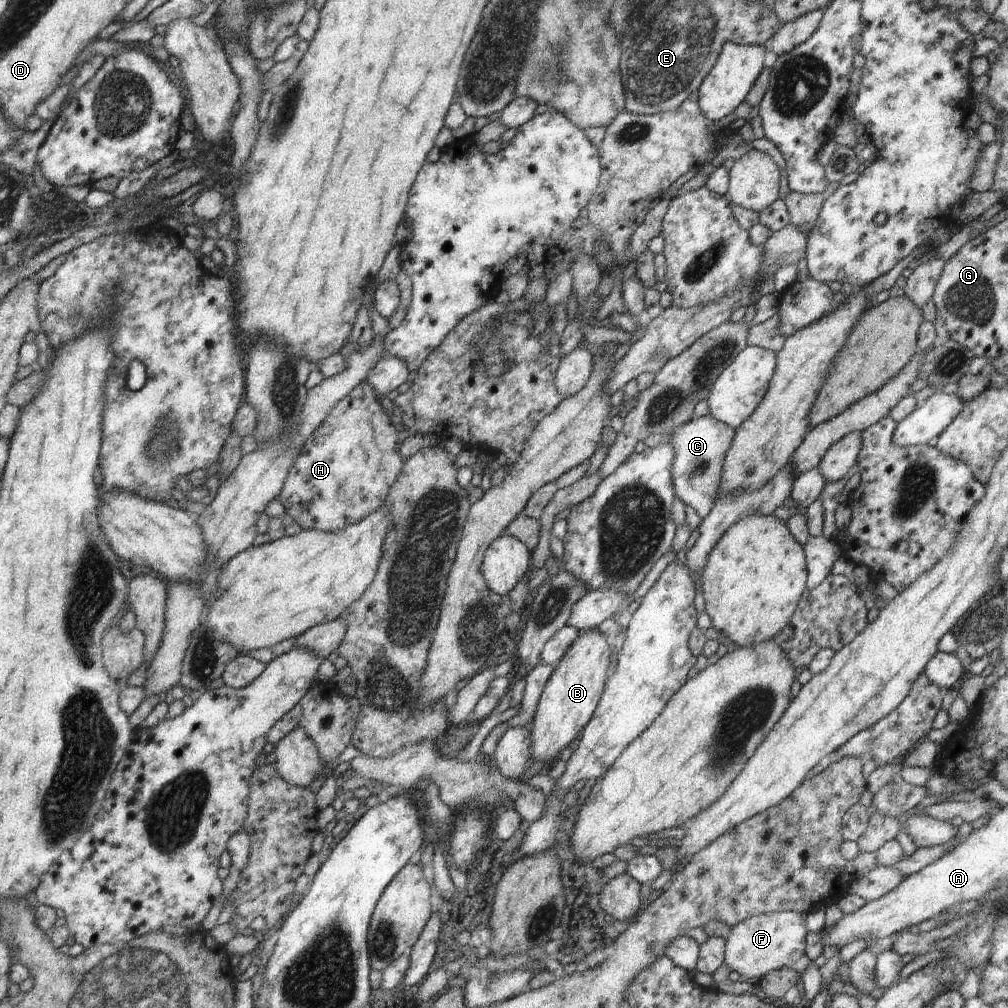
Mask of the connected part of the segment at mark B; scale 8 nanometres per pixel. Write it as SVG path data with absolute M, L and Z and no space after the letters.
M598 628L589 629L588 633L579 634L572 641L565 655L556 664L556 668L551 672L550 678L544 685L544 690L540 695L533 716L531 730L531 754L533 760L540 760L540 762L546 760L547 764L545 766L550 767L556 754L560 750L564 750L567 744L580 734L580 730L592 718L601 694L605 689L605 682L609 679L611 649L611 638L607 638Z

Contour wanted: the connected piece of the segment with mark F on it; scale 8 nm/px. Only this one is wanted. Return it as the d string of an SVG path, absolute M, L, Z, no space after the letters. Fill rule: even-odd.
M776 911L756 915L731 927L725 940L723 965L732 972L738 972L742 979L759 981L768 973L791 968L799 974L810 968L814 962L806 955L806 934L804 914L794 911Z

